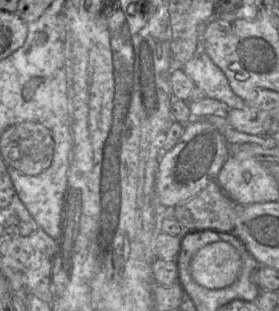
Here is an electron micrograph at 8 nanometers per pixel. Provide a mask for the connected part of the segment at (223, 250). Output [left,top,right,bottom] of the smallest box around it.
[191,241,241,289]

